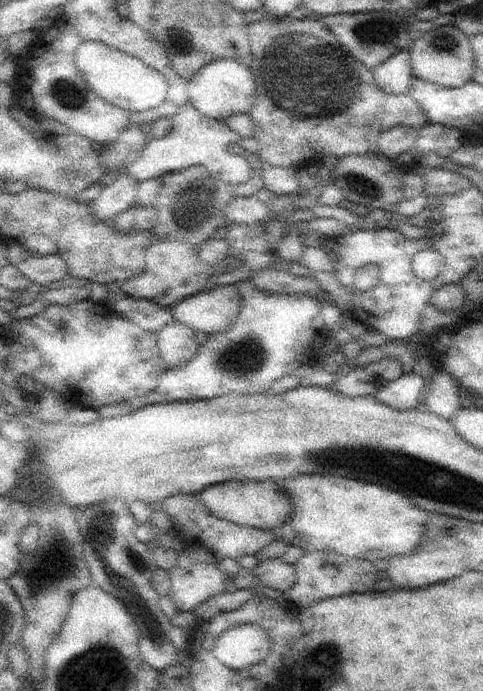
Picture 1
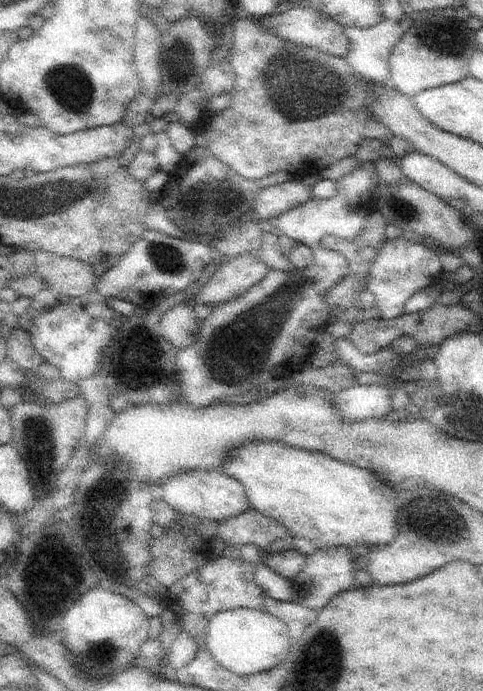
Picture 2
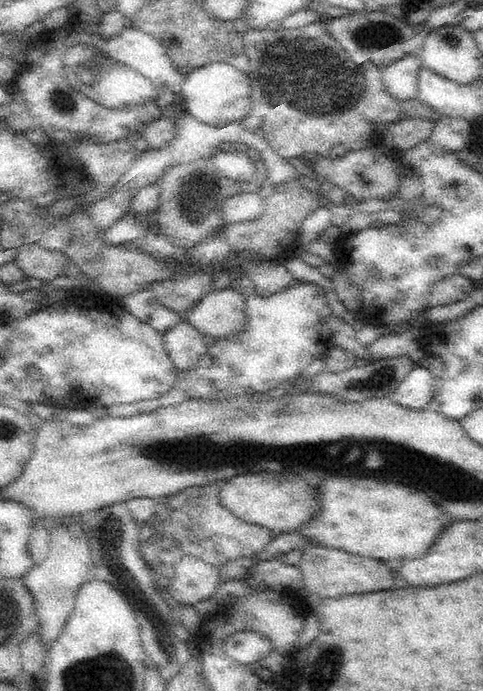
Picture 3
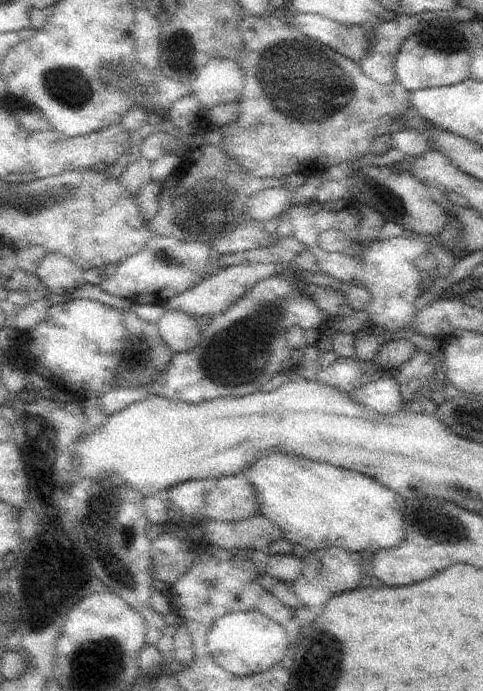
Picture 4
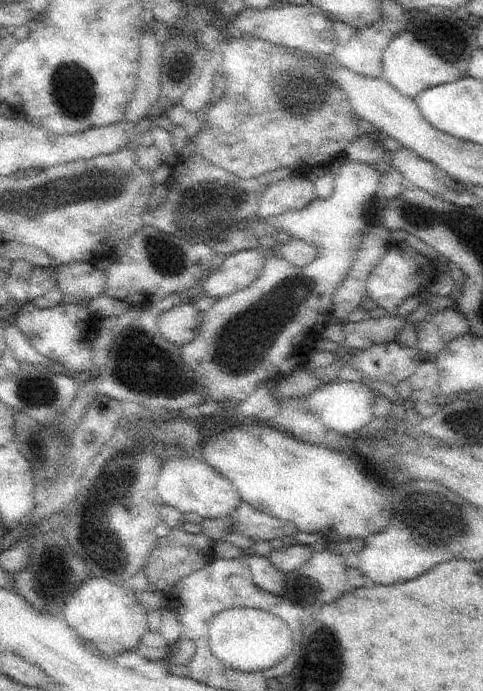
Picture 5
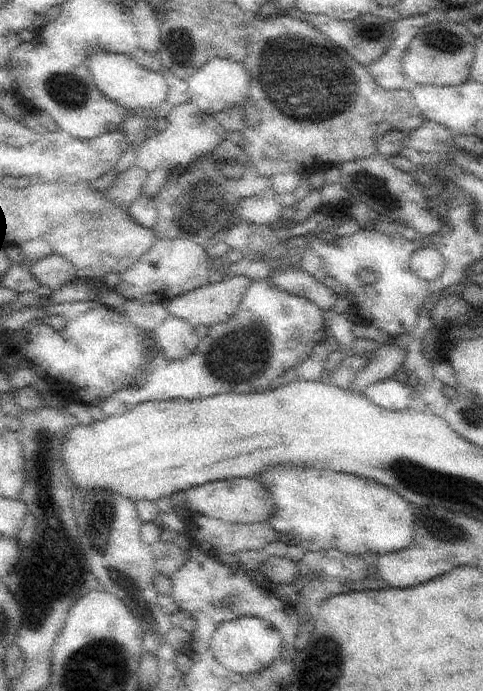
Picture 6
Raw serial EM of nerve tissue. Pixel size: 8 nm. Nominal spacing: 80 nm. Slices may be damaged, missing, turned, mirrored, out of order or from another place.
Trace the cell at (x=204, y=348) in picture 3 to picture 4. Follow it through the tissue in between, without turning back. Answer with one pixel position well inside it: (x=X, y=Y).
(x=182, y=333)

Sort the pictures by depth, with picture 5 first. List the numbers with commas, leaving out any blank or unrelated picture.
5, 2, 4, 6, 1, 3

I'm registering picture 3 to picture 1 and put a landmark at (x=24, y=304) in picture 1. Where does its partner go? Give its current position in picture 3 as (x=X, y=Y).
(x=31, y=301)

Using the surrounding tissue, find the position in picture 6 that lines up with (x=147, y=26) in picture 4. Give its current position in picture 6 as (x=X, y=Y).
(x=147, y=26)

